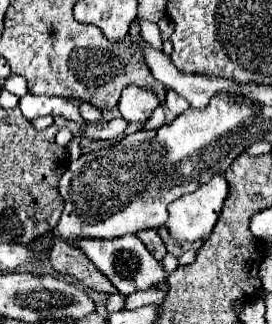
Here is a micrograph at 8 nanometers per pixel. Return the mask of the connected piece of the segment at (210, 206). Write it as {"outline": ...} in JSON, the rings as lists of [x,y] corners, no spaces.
{"outline":[[[216,175],[208,183],[200,185],[194,193],[188,193],[188,195],[172,201],[168,205],[170,217],[166,221],[166,229],[168,229],[170,237],[180,241],[180,243],[196,241],[196,239],[206,239],[210,235],[210,231],[214,229],[216,221],[218,221],[218,215],[222,211],[226,195],[228,195],[228,183],[226,183],[226,179],[222,175]]]}

